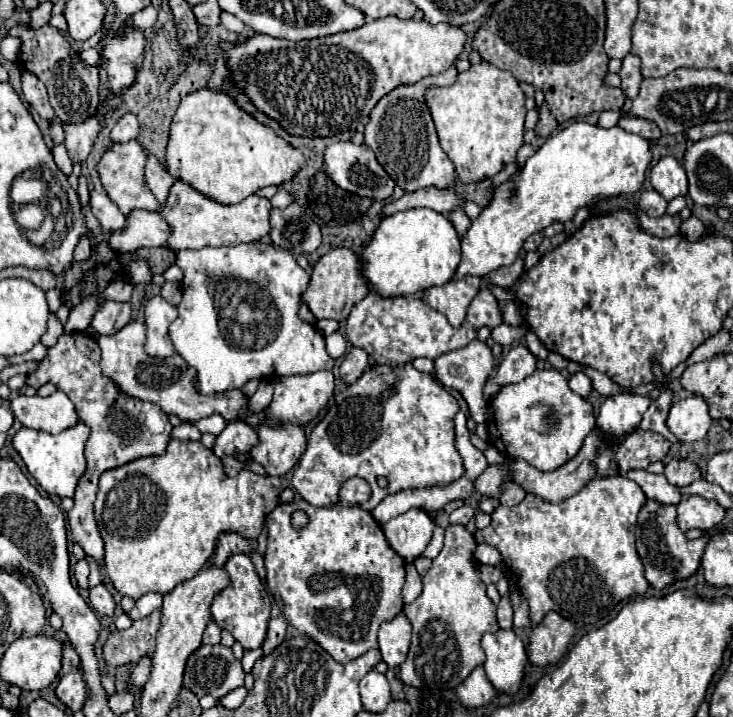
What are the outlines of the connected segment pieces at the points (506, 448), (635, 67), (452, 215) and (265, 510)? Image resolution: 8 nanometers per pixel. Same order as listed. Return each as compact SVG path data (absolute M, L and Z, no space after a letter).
M556 369L534 371L524 381L502 387L490 401L486 415L490 445L502 455L528 461L540 471L552 471L570 461L594 425L592 405L572 393L568 381Z
M626 55L622 59L622 69L618 75L622 79L622 89L624 89L626 99L634 99L638 89L640 89L640 81L642 81L640 59L636 55Z
M458 207L458 209L450 211L450 213L446 213L446 217L452 221L452 225L456 227L456 231L458 231L460 235L464 235L466 229L470 227L470 219L468 219L468 215L462 211L462 207Z
M170 439L168 443L168 449L164 455L152 455L152 457L140 457L136 461L130 461L128 465L120 465L116 469L108 469L100 475L100 485L98 485L98 493L96 493L96 501L94 501L94 513L96 513L96 523L98 523L98 529L100 529L100 535L104 539L104 549L106 549L106 555L104 555L104 567L106 567L106 573L114 585L114 589L120 593L120 595L126 595L126 597L132 597L134 601L140 599L144 593L148 591L154 591L154 593L160 593L160 595L166 595L170 593L178 583L194 577L200 569L204 569L210 561L210 557L214 555L216 551L216 545L218 545L218 537L222 533L238 533L240 537L244 539L256 539L262 531L262 521L264 517L278 505L278 495L282 493L282 483L278 477L260 477L248 469L242 469L236 477L228 477L222 469L222 463L220 459L210 451L206 449L200 441L180 441L180 439Z

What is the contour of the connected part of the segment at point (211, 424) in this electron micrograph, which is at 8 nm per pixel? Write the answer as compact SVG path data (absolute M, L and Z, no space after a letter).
M212 415L212 417L206 417L206 419L200 419L194 423L198 427L200 433L212 433L212 435L218 435L224 427L226 427L226 421L220 417L220 415Z

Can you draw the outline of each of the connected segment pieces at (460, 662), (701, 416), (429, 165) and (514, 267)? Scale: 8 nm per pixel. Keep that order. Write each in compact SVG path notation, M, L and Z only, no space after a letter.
M448 525L444 549L422 577L422 595L404 605L404 615L412 625L412 645L408 659L398 669L398 679L412 687L456 689L476 665L484 663L480 639L488 631L498 631L496 605L486 595L480 579L480 563L474 557L476 541L464 525Z
M688 395L672 405L668 421L668 429L676 435L678 441L700 441L712 429L714 419L710 417L708 401L700 395Z
M452 65L440 75L424 77L414 85L400 85L394 91L390 91L386 97L382 97L380 103L370 113L370 123L366 125L364 143L374 151L384 171L406 193L414 193L426 187L438 187L438 189L454 187L456 171L452 161L446 157L446 153L438 143L434 121L424 101L424 91L426 87L432 87L432 85L452 85L456 79L456 73L458 73L456 67Z
M522 249L522 251L518 253L518 259L516 259L512 265L504 265L504 267L492 271L492 273L488 275L488 279L490 279L494 285L498 285L498 287L510 287L510 285L514 285L516 279L520 277L522 269L524 269L524 255L526 255L526 251Z

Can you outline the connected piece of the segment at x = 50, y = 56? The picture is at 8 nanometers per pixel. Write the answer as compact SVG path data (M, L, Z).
M44 25L40 29L12 27L10 35L16 35L22 39L20 61L26 71L34 73L46 85L48 95L50 95L50 105L56 111L60 121L82 123L96 113L98 103L100 103L98 67L92 67L92 65L84 63L76 53L70 53L70 45L60 35L58 29L54 29L50 25Z

